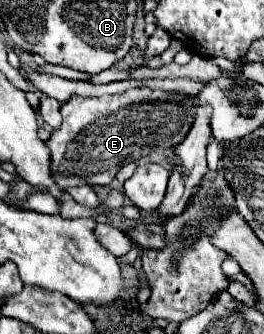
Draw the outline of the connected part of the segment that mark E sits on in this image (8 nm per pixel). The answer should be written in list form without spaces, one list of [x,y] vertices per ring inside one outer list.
[[[136,87],[128,89],[118,95],[104,95],[104,97],[80,97],[74,95],[62,105],[62,127],[52,133],[46,141],[52,153],[52,177],[54,181],[66,191],[74,185],[108,185],[116,173],[128,161],[138,161],[140,157],[148,155],[148,151],[158,147],[176,147],[188,135],[194,117],[196,117],[198,99],[182,93],[168,93],[160,89]]]

